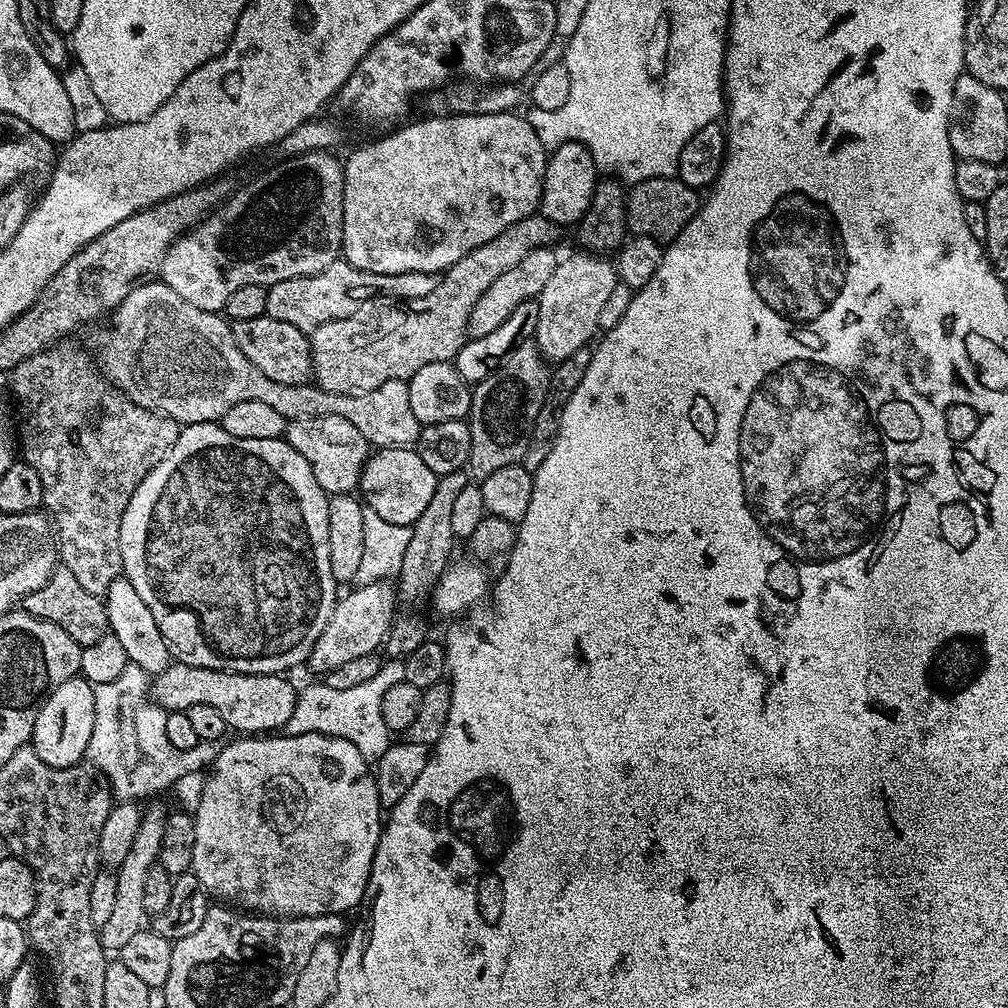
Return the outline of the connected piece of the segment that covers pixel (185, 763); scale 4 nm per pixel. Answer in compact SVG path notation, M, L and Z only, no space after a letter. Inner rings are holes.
M135 666L126 667L114 682L95 685L94 694L94 730L90 734L90 746L86 757L87 763L103 779L108 781L113 797L120 802L136 802L139 796L150 796L154 792L164 792L171 784L179 782L191 772L203 773L208 765L208 752L179 752L170 746L166 738L165 711L150 699L149 673Z

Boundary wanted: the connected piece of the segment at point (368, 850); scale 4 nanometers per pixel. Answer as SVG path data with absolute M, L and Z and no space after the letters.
M306 733L299 738L283 738L284 740L275 740L276 738L272 734L264 734L259 738L236 738L233 744L225 743L221 747L216 760L210 765L210 771L207 773L208 781L200 792L200 805L194 808L196 829L194 858L190 870L202 882L205 892L213 897L221 896L224 899L221 901L239 906L252 914L277 918L348 914L351 908L359 909L365 903L370 870L382 831L382 812L380 816L382 803L379 800L373 769L363 760L357 747L342 738L323 736L322 733Z

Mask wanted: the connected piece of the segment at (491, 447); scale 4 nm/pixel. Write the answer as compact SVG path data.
M529 338L509 350L494 371L472 388L472 405L466 419L470 430L467 467L473 481L485 480L494 470L523 461L530 446L534 418L538 418L538 410L542 410L546 398L549 379L549 361L536 349L535 339Z

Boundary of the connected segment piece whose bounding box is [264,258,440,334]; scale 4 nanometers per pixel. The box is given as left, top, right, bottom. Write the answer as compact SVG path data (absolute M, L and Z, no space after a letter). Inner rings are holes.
M341 258L326 266L318 274L290 278L286 282L267 285L268 293L264 303L264 315L276 318L278 322L290 322L305 334L311 334L318 326L331 320L341 320L357 315L363 304L385 296L392 302L407 302L426 298L440 276L435 272L407 272L406 274L374 274L370 270L358 270L353 264Z

